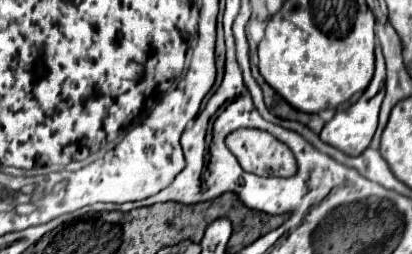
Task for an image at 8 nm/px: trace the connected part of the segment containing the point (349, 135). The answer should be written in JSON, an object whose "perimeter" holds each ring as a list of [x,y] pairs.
{"perimeter":[[[375,48],[375,76],[369,82],[369,86],[365,88],[365,92],[361,94],[361,98],[357,102],[353,102],[349,108],[345,110],[337,110],[335,116],[323,126],[321,130],[321,140],[325,140],[327,144],[333,144],[335,148],[341,148],[341,152],[349,154],[349,156],[357,156],[365,150],[365,146],[369,146],[375,130],[377,130],[377,114],[379,114],[379,106],[383,102],[385,96],[385,58],[381,54],[381,48]]]}

